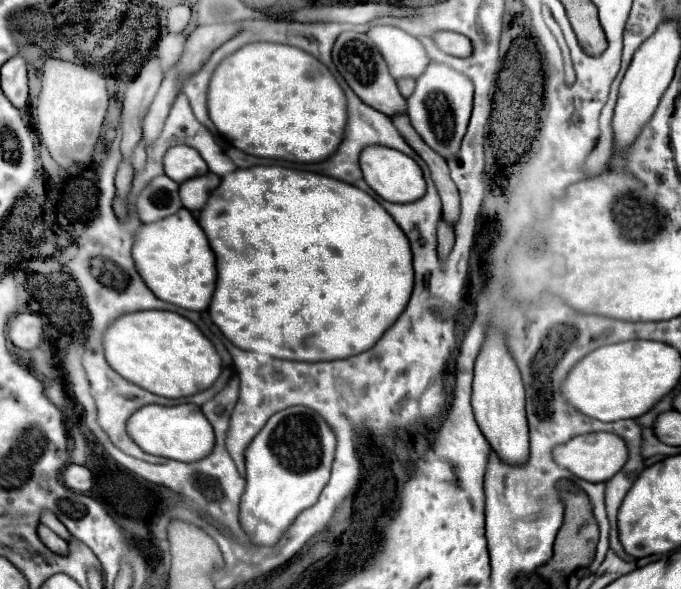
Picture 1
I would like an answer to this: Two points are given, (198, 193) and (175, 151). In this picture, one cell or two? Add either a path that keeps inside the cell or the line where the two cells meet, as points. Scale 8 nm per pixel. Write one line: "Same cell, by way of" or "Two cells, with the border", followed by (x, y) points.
Two cells, with the border (179, 185), (182, 182), (185, 182), (186, 180), (191, 180), (192, 178), (197, 178), (198, 176), (204, 176), (204, 174), (208, 173), (209, 171)

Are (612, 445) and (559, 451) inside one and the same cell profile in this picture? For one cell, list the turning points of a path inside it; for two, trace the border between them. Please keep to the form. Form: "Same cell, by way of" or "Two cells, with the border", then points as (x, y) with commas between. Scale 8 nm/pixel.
Same cell, by way of (588, 457)

